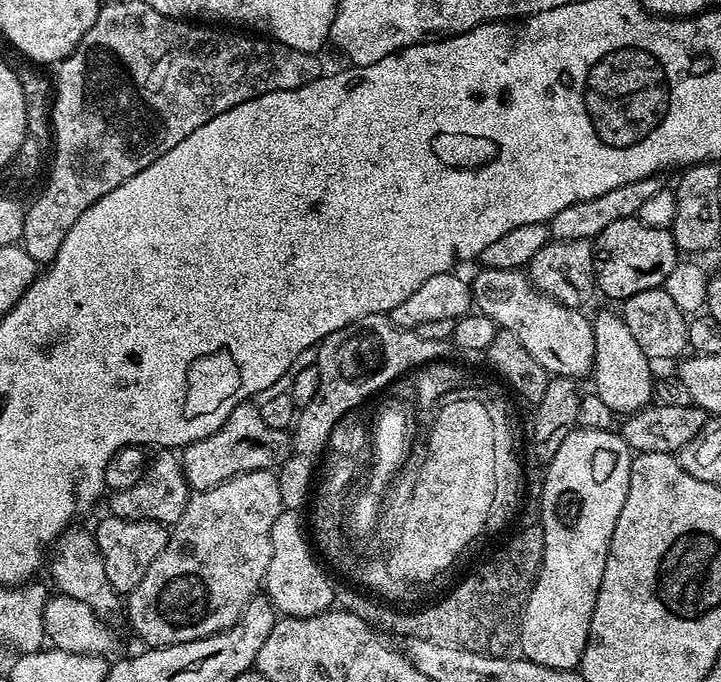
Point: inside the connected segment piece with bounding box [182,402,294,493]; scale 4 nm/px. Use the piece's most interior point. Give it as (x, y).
(244, 443)

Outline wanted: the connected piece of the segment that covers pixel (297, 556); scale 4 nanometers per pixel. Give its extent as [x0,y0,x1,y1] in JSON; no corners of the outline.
[262,510,333,616]

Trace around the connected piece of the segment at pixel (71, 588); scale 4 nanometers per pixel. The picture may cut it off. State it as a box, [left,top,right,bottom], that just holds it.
[46,527,122,622]

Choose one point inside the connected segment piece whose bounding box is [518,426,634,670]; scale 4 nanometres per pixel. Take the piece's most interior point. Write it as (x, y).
(585, 488)

